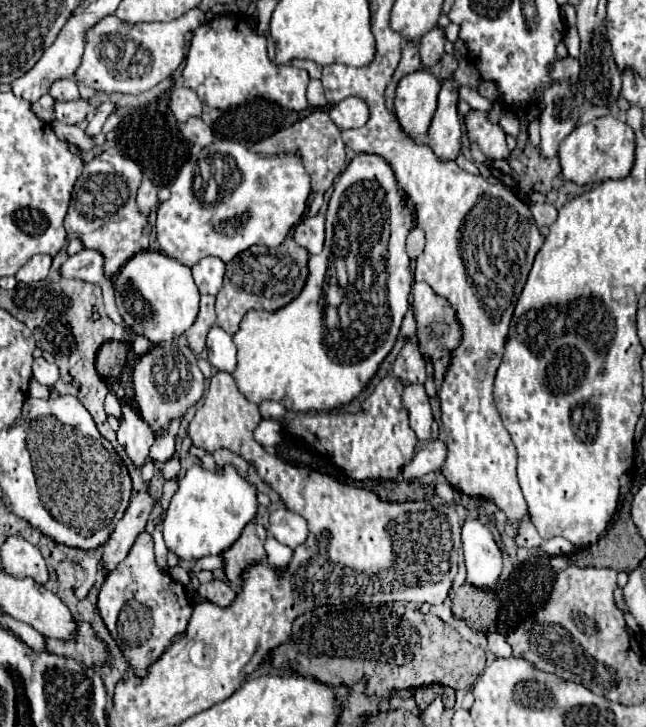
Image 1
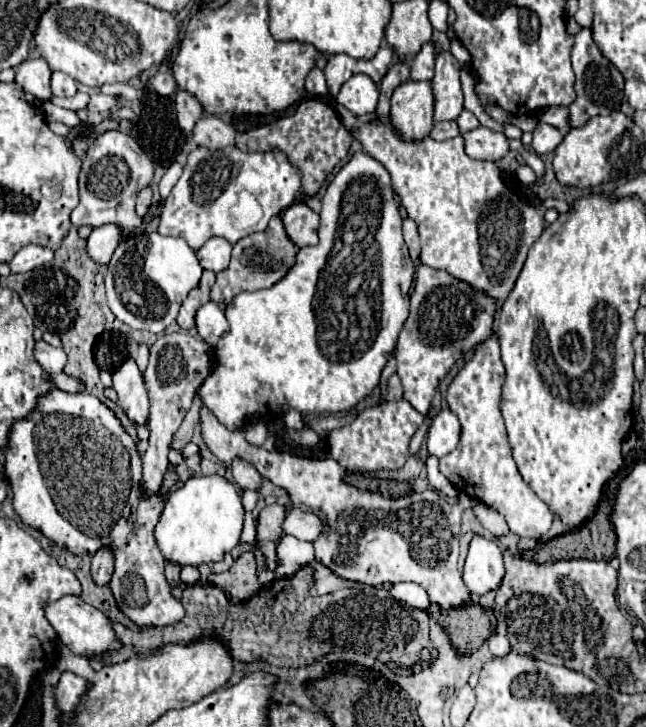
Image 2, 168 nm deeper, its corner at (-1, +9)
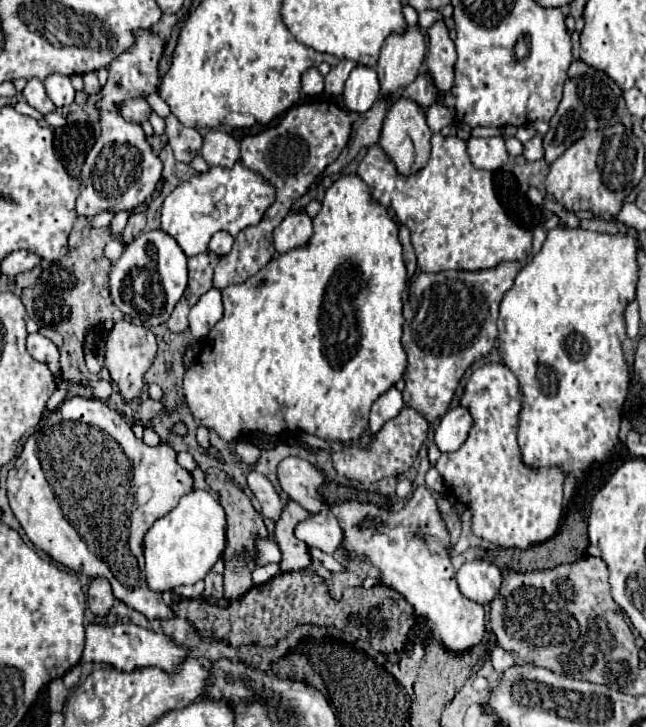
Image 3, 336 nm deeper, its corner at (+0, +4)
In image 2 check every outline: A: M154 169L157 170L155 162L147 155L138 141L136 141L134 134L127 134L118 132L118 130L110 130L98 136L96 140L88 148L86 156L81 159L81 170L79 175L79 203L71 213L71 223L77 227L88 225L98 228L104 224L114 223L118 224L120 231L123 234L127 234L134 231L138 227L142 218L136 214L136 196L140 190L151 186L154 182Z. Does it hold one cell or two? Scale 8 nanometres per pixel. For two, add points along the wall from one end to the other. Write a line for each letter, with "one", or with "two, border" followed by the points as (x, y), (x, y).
A: one

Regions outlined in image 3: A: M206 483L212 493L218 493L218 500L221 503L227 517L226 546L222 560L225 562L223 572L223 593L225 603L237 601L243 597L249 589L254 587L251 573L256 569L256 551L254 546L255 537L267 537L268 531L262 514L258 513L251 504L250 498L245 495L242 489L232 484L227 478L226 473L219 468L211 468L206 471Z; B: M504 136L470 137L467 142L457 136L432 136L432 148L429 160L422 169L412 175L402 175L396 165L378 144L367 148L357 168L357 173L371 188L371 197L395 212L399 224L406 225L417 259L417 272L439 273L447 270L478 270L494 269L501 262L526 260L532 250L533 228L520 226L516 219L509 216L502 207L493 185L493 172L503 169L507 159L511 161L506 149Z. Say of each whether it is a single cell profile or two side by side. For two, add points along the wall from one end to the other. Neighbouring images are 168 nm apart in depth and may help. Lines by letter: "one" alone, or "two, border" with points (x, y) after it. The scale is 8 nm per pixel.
A: one
B: two, border (466, 142), (466, 152), (469, 160), (477, 168), (484, 168), (492, 172)

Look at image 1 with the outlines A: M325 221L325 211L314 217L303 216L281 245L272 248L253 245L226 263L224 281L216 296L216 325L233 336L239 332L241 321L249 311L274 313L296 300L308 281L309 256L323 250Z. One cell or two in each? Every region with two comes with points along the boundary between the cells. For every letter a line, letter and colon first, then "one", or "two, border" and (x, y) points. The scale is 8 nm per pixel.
A: two, border (291, 233), (291, 236), (310, 255)

